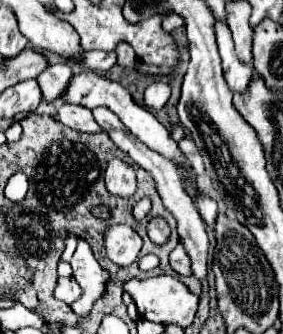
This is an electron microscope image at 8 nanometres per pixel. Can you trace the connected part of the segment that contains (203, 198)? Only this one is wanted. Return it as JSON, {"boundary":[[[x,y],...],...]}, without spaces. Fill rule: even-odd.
{"boundary":[[[200,193],[200,197],[198,197],[198,213],[202,215],[202,219],[204,219],[204,223],[208,225],[208,227],[214,227],[214,221],[216,221],[216,201],[210,197],[210,195],[204,195],[204,193]]]}

